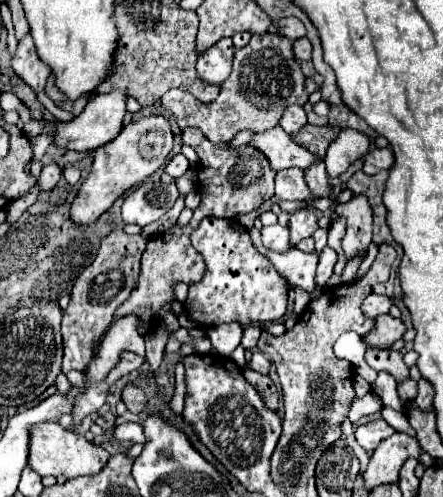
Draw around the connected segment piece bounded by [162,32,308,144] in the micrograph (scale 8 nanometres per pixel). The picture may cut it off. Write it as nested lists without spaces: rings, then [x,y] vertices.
[[[266,32],[262,36],[252,36],[248,46],[236,50],[232,74],[222,82],[220,94],[214,102],[204,104],[188,92],[174,88],[162,96],[162,104],[176,116],[180,128],[194,126],[202,130],[204,136],[214,144],[228,142],[242,130],[266,132],[276,128],[288,106],[304,106],[308,102],[304,74],[294,58],[294,52],[290,50],[290,40],[286,40],[282,34]]]

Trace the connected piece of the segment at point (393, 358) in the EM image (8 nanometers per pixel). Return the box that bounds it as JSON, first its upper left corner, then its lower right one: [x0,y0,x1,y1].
[366,348,408,382]

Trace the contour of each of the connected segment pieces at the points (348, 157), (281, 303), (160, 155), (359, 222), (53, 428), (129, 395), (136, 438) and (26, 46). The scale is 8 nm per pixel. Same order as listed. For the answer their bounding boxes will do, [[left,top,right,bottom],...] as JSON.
[[324,128,370,178],[184,218,288,330],[70,114,174,224],[336,194,372,260],[30,422,110,478],[122,382,146,414],[114,422,144,443],[12,34,52,92]]

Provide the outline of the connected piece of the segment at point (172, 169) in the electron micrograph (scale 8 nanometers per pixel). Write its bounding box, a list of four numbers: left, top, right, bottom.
[164,154,190,178]

